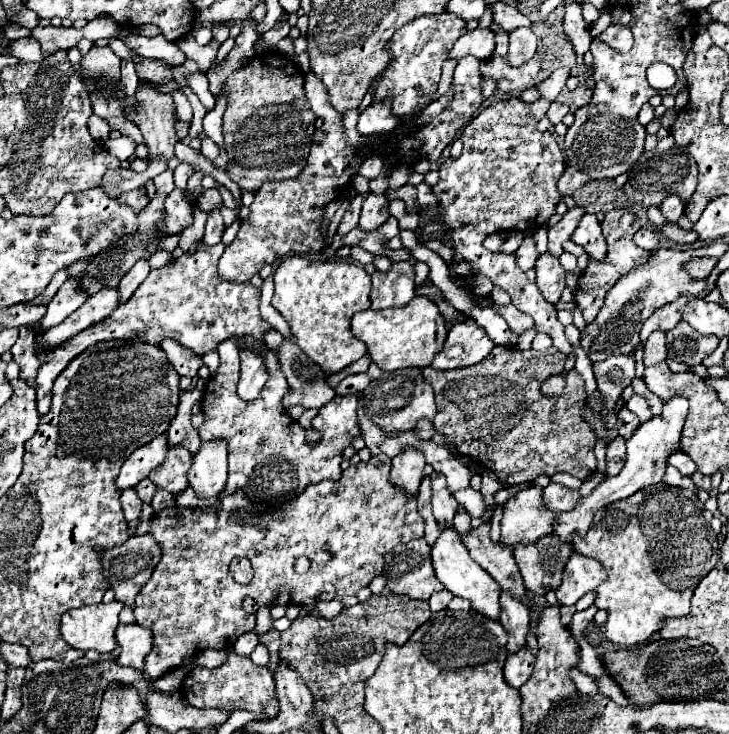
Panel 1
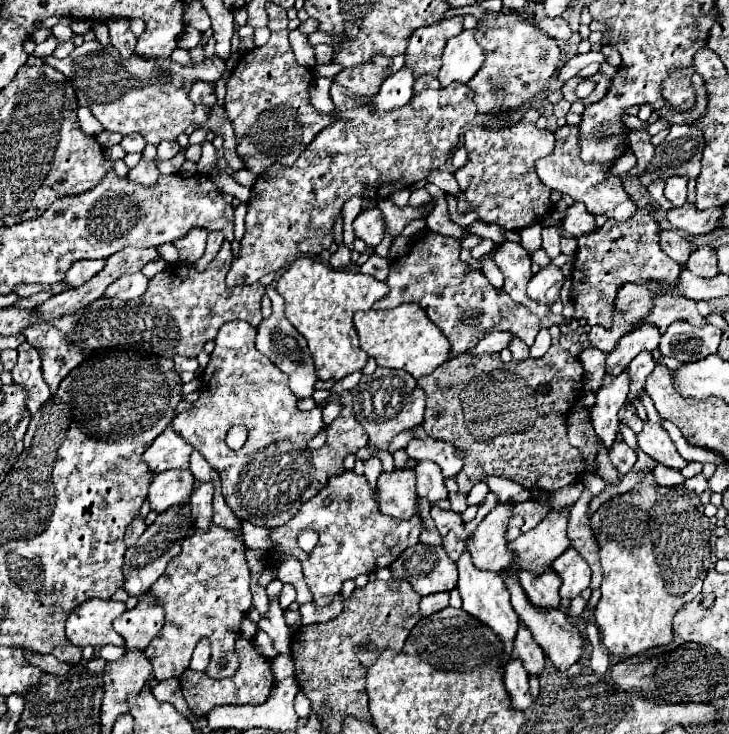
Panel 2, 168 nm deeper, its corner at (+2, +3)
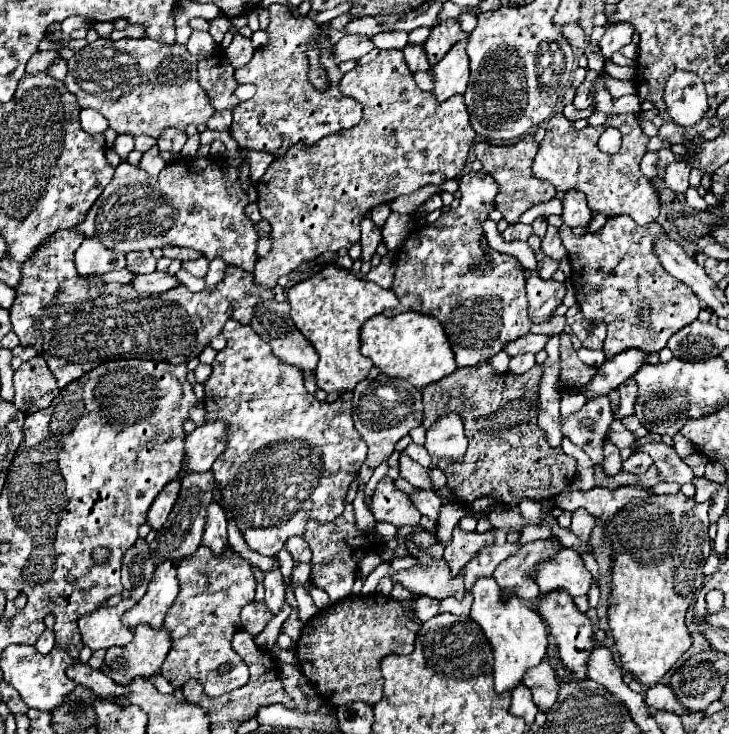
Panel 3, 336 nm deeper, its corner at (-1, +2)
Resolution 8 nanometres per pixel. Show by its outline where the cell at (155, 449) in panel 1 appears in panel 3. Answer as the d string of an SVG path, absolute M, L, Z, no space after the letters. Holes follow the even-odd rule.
M212 421L202 427L196 427L194 433L188 433L184 441L186 461L180 477L186 475L188 471L210 471L216 457L224 453L226 441L228 441L228 425L224 425L224 421Z

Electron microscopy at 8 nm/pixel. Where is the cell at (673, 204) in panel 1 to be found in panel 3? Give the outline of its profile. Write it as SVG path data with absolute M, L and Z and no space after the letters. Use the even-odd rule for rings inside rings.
M674 161L672 165L666 167L664 181L676 195L684 195L686 189L690 187L688 175L690 175L690 165L684 163L684 161Z

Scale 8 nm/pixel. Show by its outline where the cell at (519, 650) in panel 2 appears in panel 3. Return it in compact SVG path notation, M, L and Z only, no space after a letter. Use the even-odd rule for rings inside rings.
M544 659L540 665L532 667L526 673L524 685L532 691L532 701L536 703L536 707L540 711L546 713L546 711L552 709L552 705L556 703L556 697L558 697L560 681L556 679L556 673L550 667L548 659Z

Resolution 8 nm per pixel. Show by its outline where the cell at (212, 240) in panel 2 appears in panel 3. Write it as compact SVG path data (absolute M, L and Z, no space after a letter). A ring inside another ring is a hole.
M216 257L214 261L210 261L210 271L208 271L208 275L204 279L212 287L212 285L216 285L216 283L220 283L224 279L224 273L226 273L226 265L224 265L224 261L220 257Z

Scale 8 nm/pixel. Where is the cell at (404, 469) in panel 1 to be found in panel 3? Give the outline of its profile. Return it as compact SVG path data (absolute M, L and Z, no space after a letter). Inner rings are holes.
M384 477L372 497L370 511L376 521L392 523L396 527L416 527L422 519L420 511L414 507L410 497L394 487L390 477Z

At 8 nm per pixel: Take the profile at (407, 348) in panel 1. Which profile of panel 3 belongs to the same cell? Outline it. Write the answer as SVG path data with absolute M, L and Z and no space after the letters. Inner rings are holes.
M400 313L396 317L376 315L362 325L362 353L372 359L372 363L390 377L400 377L410 381L416 389L424 389L430 383L440 381L456 369L454 353L446 339L442 325L420 313Z

